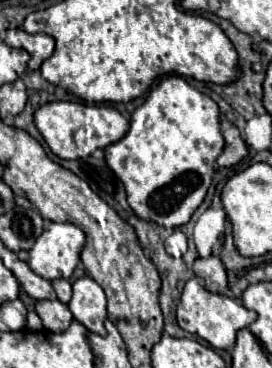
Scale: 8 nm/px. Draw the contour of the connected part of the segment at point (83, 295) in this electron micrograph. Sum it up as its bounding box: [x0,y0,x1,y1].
[68,276,108,336]

